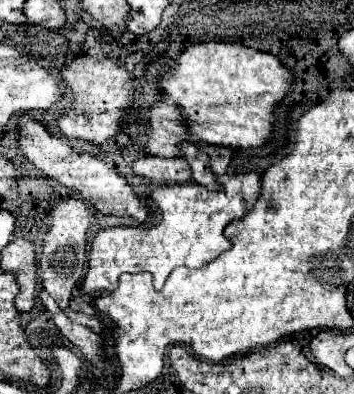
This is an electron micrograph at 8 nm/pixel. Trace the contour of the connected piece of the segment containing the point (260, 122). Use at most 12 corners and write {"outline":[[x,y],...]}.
{"outline":[[197,42],[159,88],[191,142],[255,148],[293,74],[237,42]]}

